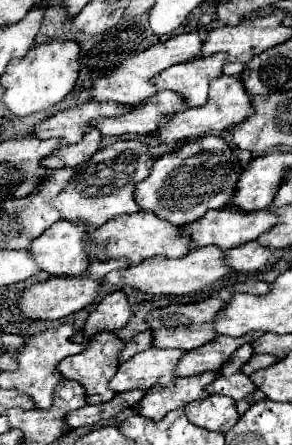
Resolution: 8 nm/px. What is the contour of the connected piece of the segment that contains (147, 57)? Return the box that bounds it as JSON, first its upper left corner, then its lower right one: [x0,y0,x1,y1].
[92,28,208,106]

